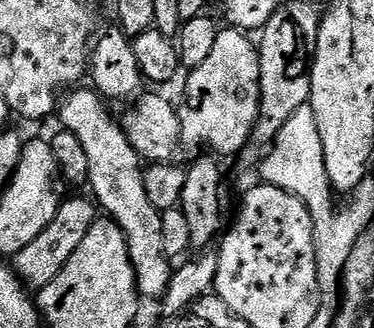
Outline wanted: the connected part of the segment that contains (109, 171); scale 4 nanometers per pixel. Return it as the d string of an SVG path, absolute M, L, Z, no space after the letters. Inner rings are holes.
M79 85L62 96L57 108L57 119L63 122L60 123L62 130L73 133L73 137L77 137L77 141L81 141L81 146L85 149L88 162L86 182L91 185L90 194L94 202L102 210L104 207L107 210L104 212L114 219L121 233L125 233L140 296L144 300L159 301L169 289L173 274L172 260L163 244L163 212L156 209L145 193L144 160L140 159L137 149L133 149L131 142L125 137L120 120L116 116L114 119L107 112L106 106L108 104L98 91L87 85Z

